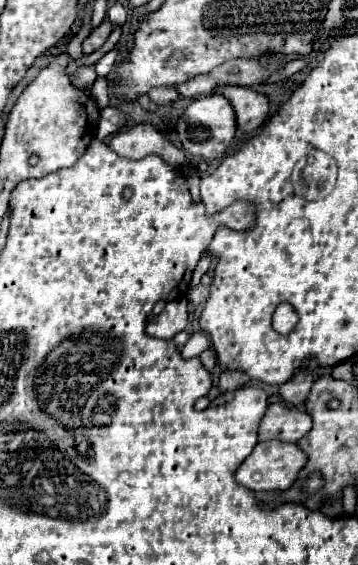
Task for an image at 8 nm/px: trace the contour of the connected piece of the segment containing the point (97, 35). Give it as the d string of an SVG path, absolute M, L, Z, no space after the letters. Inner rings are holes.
M103 20L103 24L99 28L95 28L87 36L87 40L83 42L83 54L91 54L91 52L99 50L105 44L105 40L109 38L109 34L111 34L111 22L109 20Z

